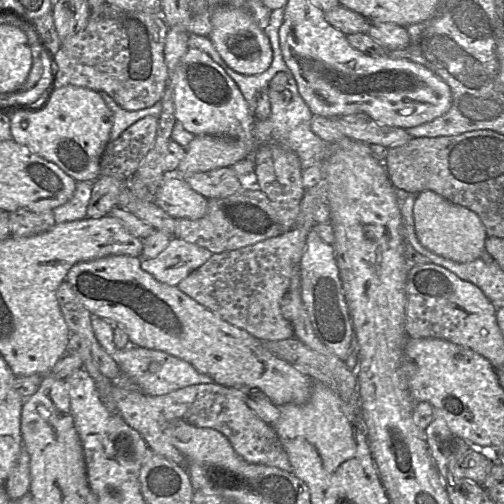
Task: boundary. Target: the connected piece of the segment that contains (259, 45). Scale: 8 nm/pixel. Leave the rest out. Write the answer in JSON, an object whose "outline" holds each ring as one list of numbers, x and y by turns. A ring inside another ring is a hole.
{"outline":[[219,5,211,9,210,21,211,32,208,37,230,68,244,75,260,74,269,68,273,60,270,40,246,10]]}

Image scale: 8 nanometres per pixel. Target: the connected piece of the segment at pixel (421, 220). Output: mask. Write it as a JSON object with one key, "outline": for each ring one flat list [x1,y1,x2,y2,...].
{"outline":[[427,190,417,195,413,214,416,236,429,251,458,263,478,259,485,251,485,240,488,235,480,218,471,210]]}

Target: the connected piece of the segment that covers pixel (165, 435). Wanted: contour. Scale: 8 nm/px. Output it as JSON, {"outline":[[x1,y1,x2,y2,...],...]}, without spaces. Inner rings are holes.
{"outline":[[112,380,112,398,116,412,137,430,149,448,178,465,185,466,184,456,169,440,169,427,182,420,201,428,211,428,222,433,235,452,245,461,292,472,288,455,273,426,260,419,246,404,243,393,236,388,216,383,187,386,162,396,145,395,137,388]]}

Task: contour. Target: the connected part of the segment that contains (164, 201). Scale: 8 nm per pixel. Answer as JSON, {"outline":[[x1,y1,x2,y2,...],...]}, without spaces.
{"outline":[[165,172,154,202,175,219,200,219,206,214,208,207,208,199,194,191,178,176,178,172]]}

